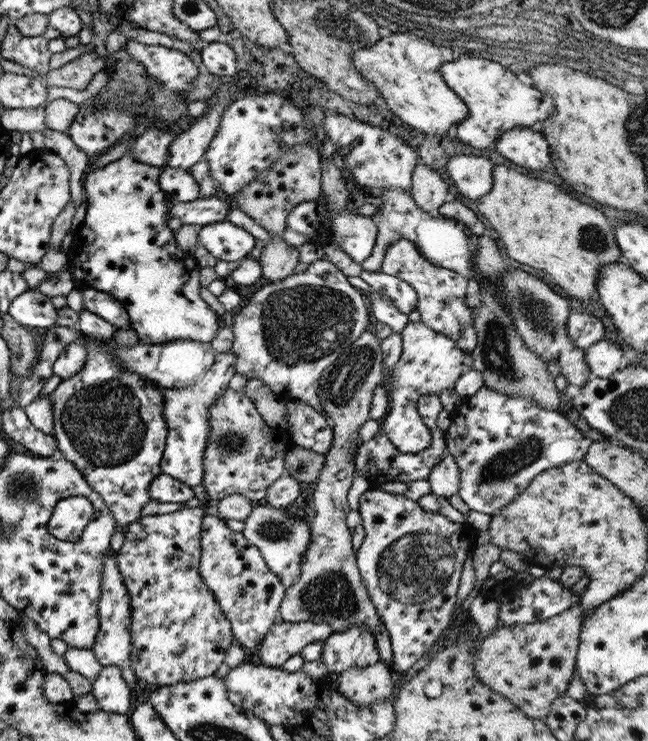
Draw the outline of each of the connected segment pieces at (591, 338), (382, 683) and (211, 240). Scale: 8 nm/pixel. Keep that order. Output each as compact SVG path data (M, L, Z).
M571 310L566 320L568 337L577 348L586 349L603 339L604 323L593 315Z
M381 662L342 670L336 680L338 691L360 707L394 697L395 676Z
M227 221L201 225L197 236L203 248L217 261L235 262L247 257L257 241L254 236Z

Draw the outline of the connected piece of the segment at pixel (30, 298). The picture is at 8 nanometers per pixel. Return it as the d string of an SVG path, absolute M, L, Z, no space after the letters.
M27 288L16 296L6 312L16 323L24 328L44 331L55 326L56 309L51 305L49 296L41 294L35 288Z

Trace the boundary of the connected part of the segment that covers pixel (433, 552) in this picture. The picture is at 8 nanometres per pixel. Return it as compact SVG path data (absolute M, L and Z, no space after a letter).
M373 486L359 497L358 512L364 530L363 541L354 553L366 593L388 632L392 649L391 670L413 669L427 648L439 638L456 608L456 592L463 561L476 547L476 531L467 523L455 523L438 513L423 510L415 501L399 494L388 494Z

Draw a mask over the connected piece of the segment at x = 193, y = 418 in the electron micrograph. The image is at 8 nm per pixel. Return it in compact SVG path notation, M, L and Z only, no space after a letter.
M229 350L221 354L216 353L209 371L200 375L195 383L185 389L161 388L157 387L155 382L151 382L153 388L163 396L162 418L167 428L165 446L160 460L161 474L169 475L187 487L200 484L203 474L203 448L209 434L208 408L228 389L228 382L234 374L235 355Z

